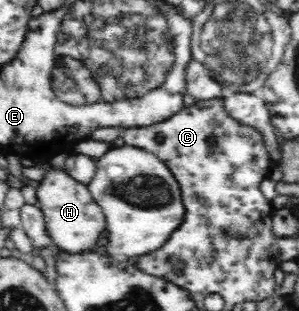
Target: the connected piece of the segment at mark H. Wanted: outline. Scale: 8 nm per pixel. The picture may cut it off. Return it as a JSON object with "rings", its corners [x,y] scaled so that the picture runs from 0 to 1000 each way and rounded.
{"rings":[[[157,540],[120,605],[120,627],[147,685],[154,746],[174,781],[241,817],[301,810],[324,797],[331,765],[361,740],[341,666],[311,640],[294,598],[244,579],[217,547]]]}

